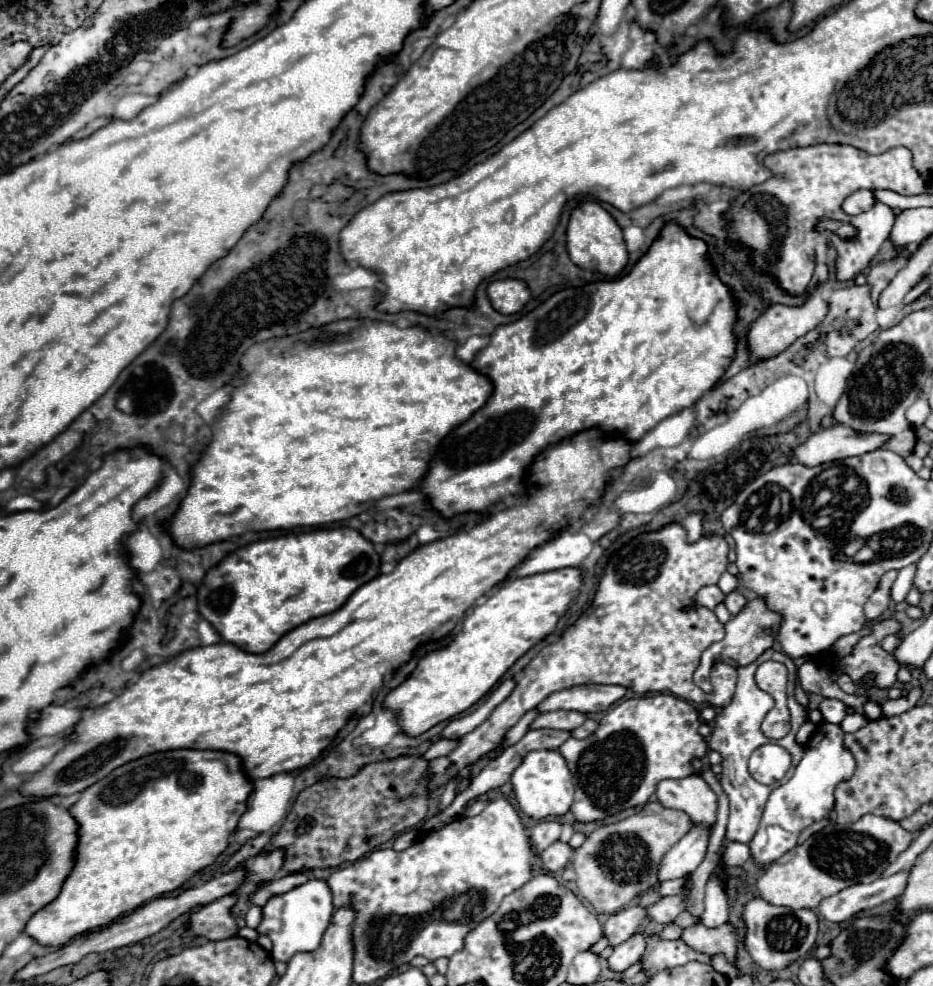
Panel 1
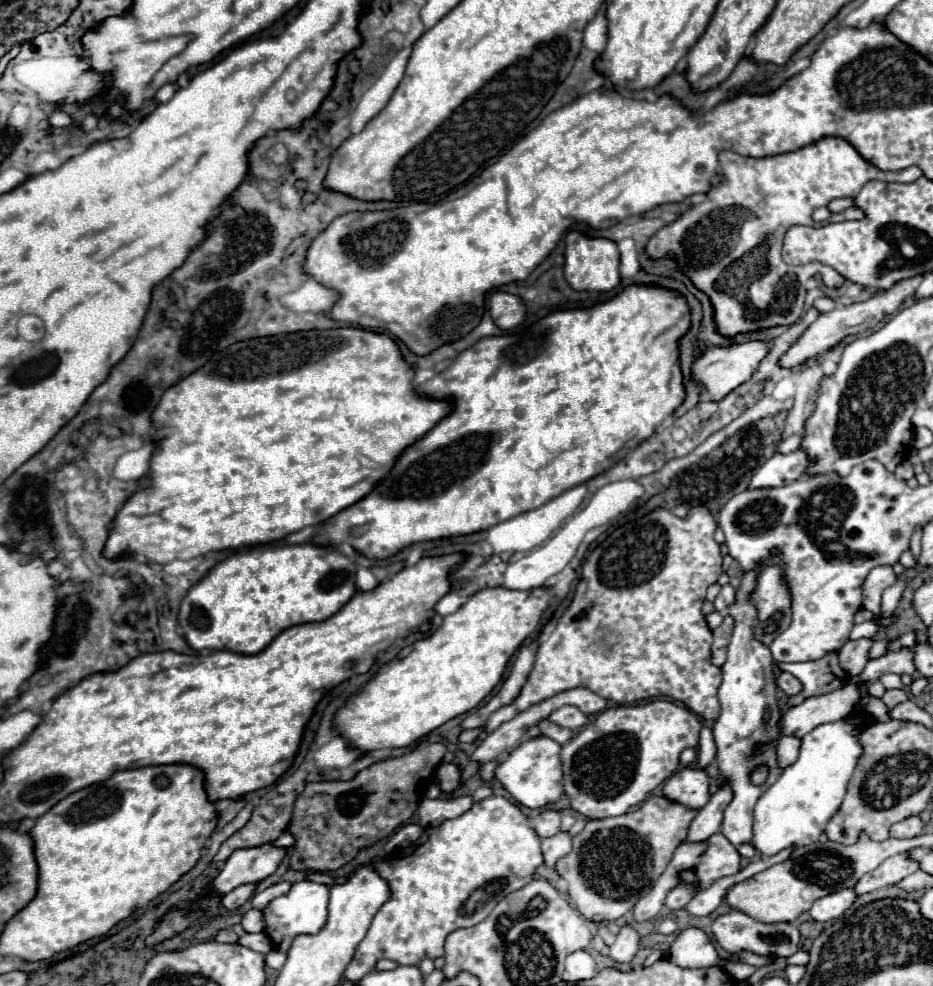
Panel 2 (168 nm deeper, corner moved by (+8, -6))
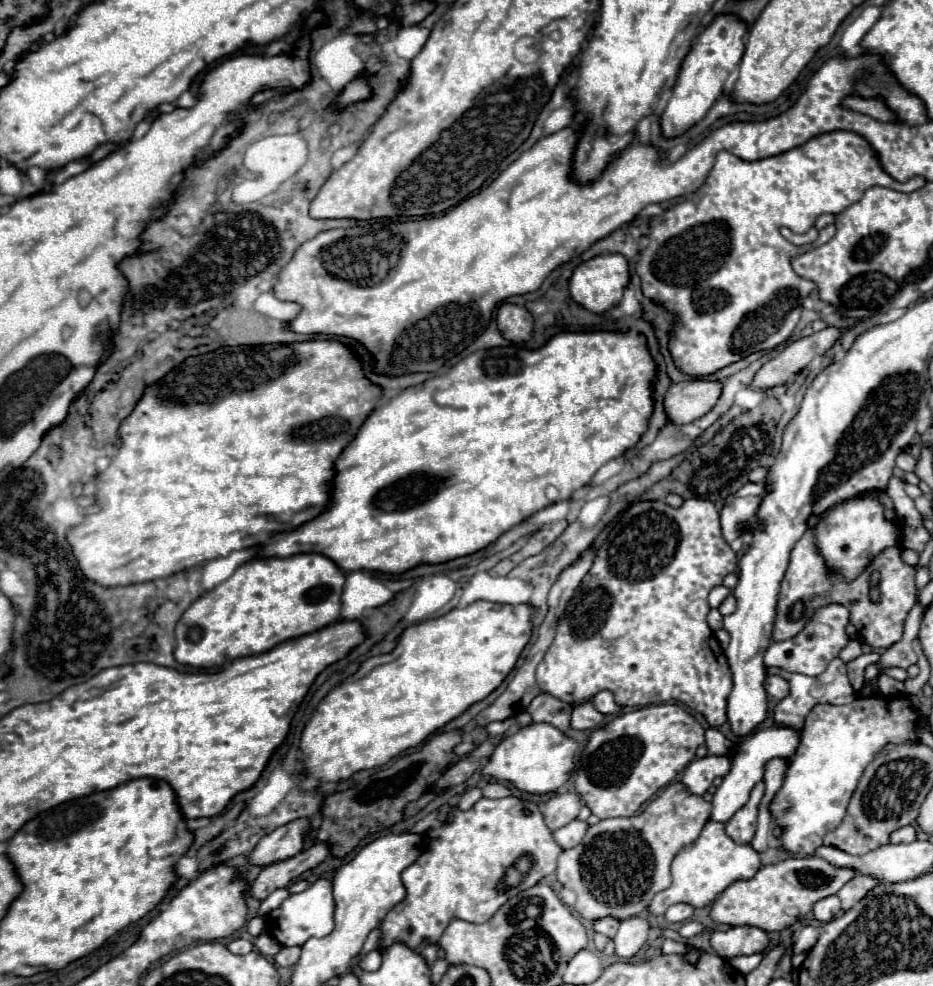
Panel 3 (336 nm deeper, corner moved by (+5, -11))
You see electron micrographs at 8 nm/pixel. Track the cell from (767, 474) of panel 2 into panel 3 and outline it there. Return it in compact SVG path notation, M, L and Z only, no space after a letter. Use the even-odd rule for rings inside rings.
M748 482L742 486L738 492L730 494L726 498L726 504L720 512L720 524L722 524L722 538L726 544L734 550L740 552L744 546L744 530L740 524L750 524L754 518L754 512L758 510L758 504L762 502L762 496L766 492L764 484L752 484Z

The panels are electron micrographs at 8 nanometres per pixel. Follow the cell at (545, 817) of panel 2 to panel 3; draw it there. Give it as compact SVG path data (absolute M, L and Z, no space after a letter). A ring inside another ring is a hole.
M554 792L546 804L542 806L542 812L546 816L546 824L550 830L558 830L566 826L570 820L578 816L582 808L580 796L576 792Z

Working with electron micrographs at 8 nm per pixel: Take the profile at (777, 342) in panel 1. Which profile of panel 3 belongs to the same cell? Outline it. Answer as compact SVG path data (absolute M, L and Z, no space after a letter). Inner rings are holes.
M690 380L672 384L664 396L664 412L670 424L688 424L716 404L722 386L718 382Z

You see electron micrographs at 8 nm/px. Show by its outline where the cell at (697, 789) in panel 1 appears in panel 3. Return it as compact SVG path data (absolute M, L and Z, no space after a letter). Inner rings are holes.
M704 756L696 758L688 764L682 774L682 782L688 786L690 792L702 796L716 776L726 776L732 766L732 756Z

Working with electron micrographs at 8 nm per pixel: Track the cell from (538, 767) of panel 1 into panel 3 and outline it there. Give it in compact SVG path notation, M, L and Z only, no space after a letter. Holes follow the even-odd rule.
M546 722L528 724L524 728L518 728L518 732L506 736L496 746L488 762L480 768L480 772L504 782L512 782L518 790L526 790L530 794L550 794L560 790L572 776L576 750L578 742L560 732L556 726Z

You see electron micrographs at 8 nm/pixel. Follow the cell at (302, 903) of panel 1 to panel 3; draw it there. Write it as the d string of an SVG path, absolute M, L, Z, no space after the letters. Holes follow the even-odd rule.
M318 878L304 892L288 896L274 912L266 916L266 930L272 934L282 946L302 946L308 938L328 936L334 930L334 896L332 882L326 878Z

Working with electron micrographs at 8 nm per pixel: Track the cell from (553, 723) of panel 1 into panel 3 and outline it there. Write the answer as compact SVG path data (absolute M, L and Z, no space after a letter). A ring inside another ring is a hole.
M588 700L588 702L582 702L580 706L574 708L570 726L576 728L576 730L590 730L590 728L598 728L604 720L606 720L606 716L600 714L600 712L594 708L594 704Z

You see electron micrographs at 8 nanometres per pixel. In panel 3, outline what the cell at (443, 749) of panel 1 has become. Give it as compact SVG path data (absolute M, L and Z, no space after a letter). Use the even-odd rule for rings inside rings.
M506 718L506 720L492 722L486 727L486 731L490 736L508 734L510 728L516 724L516 718Z

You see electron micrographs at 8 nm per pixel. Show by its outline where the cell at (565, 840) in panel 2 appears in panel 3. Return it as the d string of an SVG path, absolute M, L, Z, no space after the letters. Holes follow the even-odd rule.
M572 820L572 822L568 822L566 826L558 828L558 830L554 832L554 838L556 838L558 844L566 850L566 848L574 848L574 846L584 838L586 830L588 830L588 824L586 824L586 822L582 822L582 820Z

